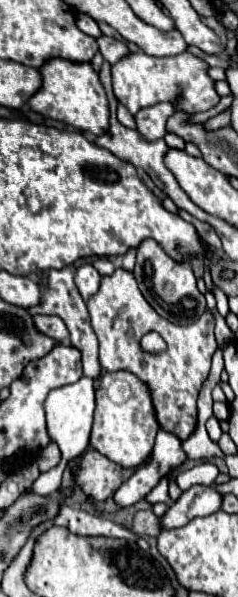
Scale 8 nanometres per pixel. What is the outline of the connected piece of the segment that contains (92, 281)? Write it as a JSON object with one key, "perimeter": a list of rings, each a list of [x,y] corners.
{"perimeter":[[[82,265],[82,267],[76,269],[76,273],[74,273],[74,283],[76,283],[82,299],[88,301],[88,299],[98,291],[100,275],[98,275],[98,271],[96,271],[92,265]]]}

